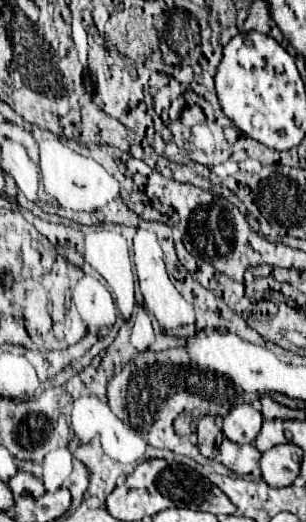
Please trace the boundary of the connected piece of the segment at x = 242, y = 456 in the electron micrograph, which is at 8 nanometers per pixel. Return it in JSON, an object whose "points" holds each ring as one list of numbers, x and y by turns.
{"points":[[222,440,220,444,220,456,218,460,230,468,232,472,236,472,238,476,250,474,254,468,258,468,258,458,262,456,258,450,254,450,254,444,246,444,246,446,238,446,230,440]]}

